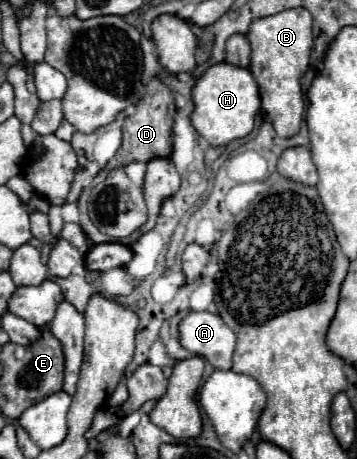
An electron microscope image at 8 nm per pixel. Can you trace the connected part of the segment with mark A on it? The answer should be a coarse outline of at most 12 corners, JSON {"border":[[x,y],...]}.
{"border":[[190,311],[180,345],[216,369],[232,367],[234,331],[220,315]]}

